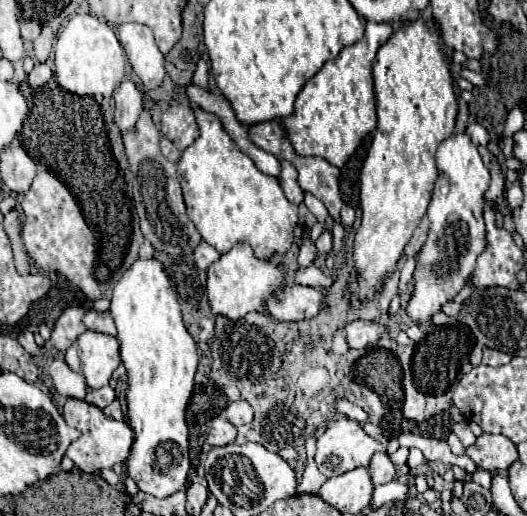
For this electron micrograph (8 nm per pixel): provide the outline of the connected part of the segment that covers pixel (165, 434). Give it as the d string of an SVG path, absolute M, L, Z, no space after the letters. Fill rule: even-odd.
M139 257L139 259L135 259L135 263L131 263L131 267L121 275L119 283L113 287L109 311L117 325L117 341L121 345L121 359L127 369L127 413L129 413L129 425L135 433L131 457L127 459L127 465L125 465L127 475L137 483L137 487L143 493L149 493L155 497L169 497L171 493L185 489L189 467L191 467L185 409L187 409L187 401L193 391L193 377L195 377L197 363L199 363L197 343L183 325L181 305L177 301L171 279L165 273L163 263L155 257L151 257L151 259ZM165 441L173 441L179 447L179 455L169 465L159 469L155 465L157 463L155 449Z

